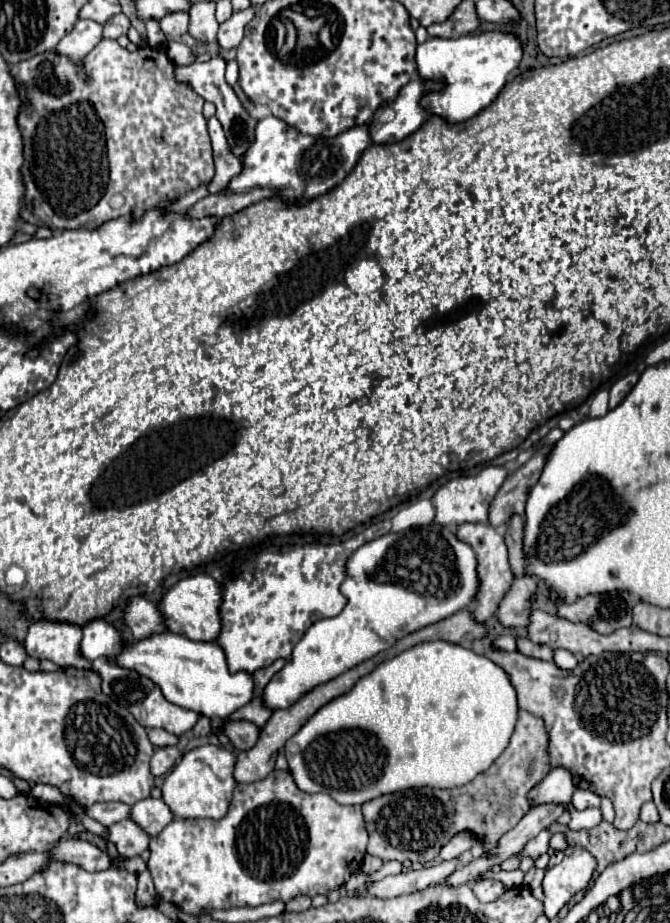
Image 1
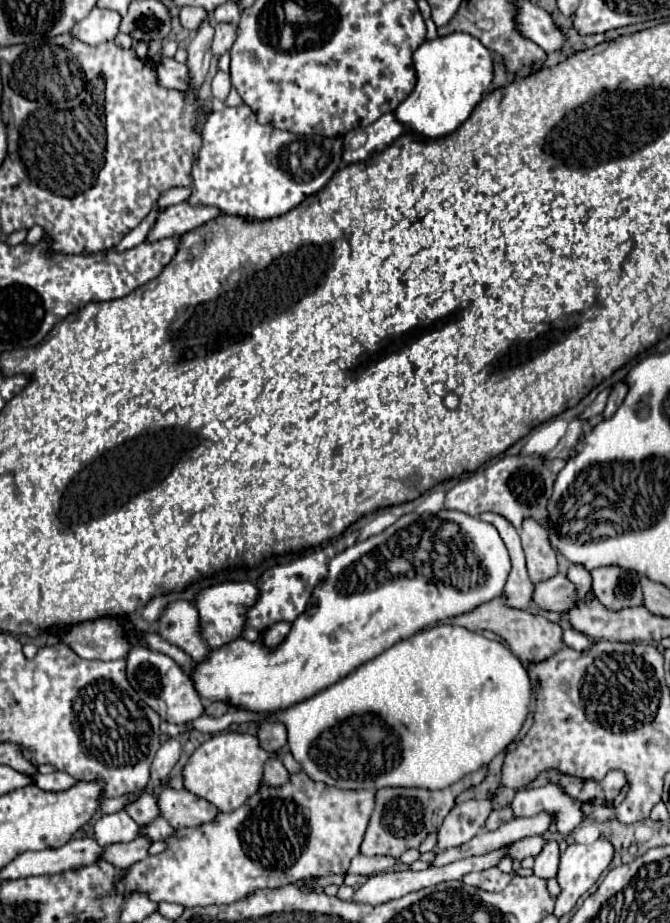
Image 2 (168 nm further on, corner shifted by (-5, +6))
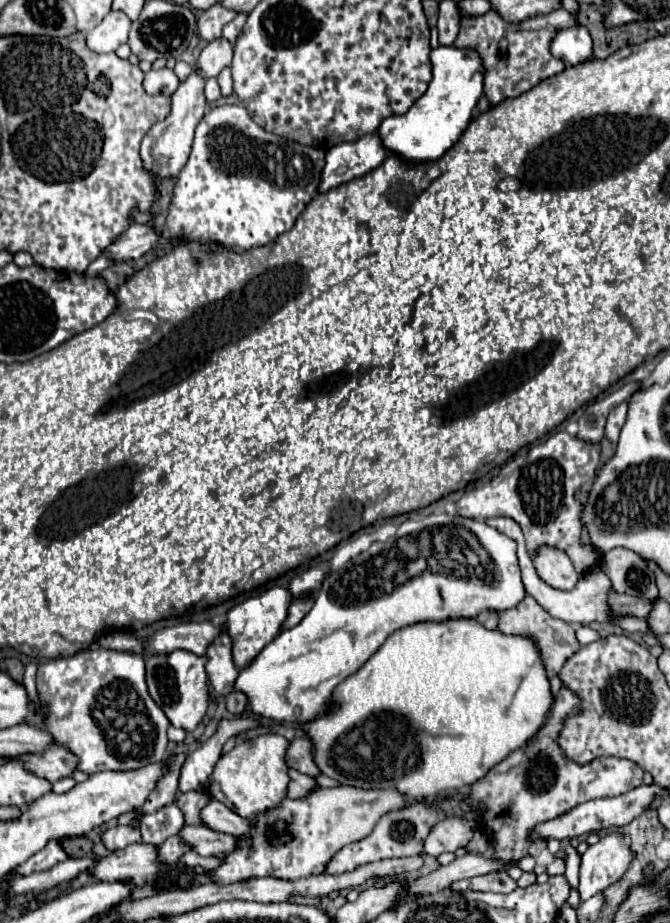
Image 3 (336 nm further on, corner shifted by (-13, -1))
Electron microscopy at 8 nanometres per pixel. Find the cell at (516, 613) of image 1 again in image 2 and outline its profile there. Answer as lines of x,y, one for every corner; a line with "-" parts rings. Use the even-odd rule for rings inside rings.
557,573
555,577
535,585
533,603
547,611
567,611
577,603
577,589
565,573

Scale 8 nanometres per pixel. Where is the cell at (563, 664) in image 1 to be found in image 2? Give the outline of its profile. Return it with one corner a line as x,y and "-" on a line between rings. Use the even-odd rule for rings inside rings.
565,629
563,641
567,647
571,647
575,651
585,651
591,645
591,639
587,635
583,635
581,631
575,631
575,629

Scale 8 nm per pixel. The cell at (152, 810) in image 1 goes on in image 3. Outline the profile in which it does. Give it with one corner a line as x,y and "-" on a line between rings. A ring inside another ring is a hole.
209,800
209,804
201,810
199,818
207,828
211,828
215,832
225,832
231,836
247,834
247,820
237,816
235,812
227,810
227,806
223,806
217,800

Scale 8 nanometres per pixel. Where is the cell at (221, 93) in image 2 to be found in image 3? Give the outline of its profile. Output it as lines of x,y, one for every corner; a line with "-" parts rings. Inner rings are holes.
225,68
219,76
219,86
221,86
221,96
231,96
233,94
233,78
231,78
231,70

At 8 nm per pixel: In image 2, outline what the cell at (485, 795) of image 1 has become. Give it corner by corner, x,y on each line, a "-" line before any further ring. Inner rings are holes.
487,767
463,777
461,781
453,783
451,787
429,791
429,789
379,789
377,791
377,805
371,815
369,827
365,831
363,843
361,843
361,855
391,855
399,857
411,847
419,847
427,833
437,831
443,823
445,815
453,809
455,797
465,791
467,787
479,785
487,773

